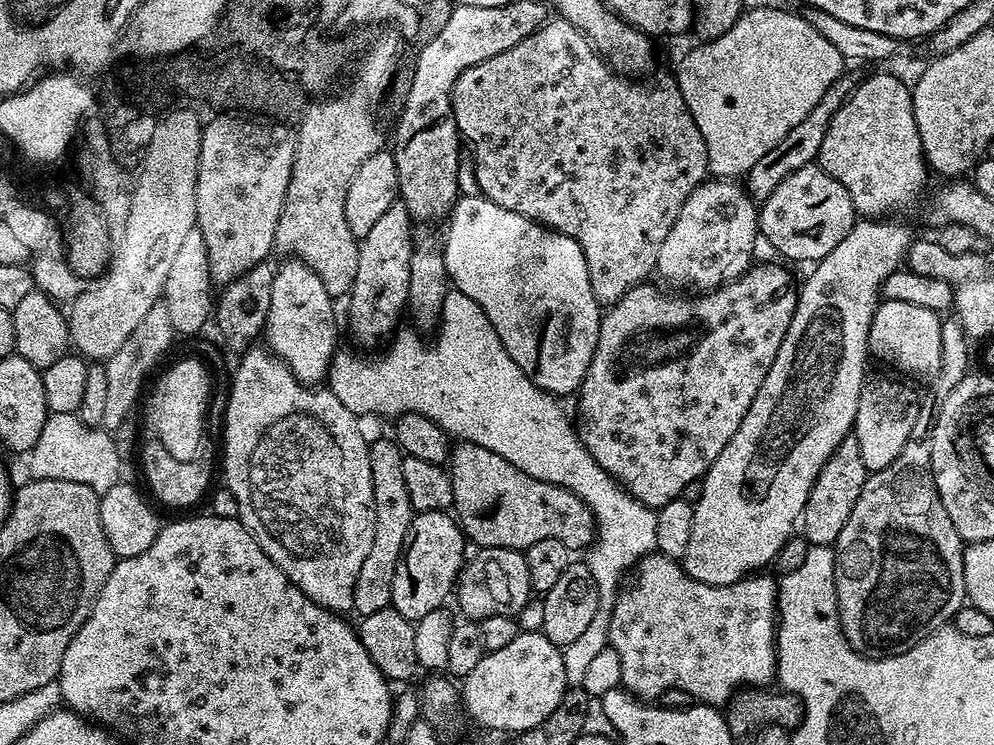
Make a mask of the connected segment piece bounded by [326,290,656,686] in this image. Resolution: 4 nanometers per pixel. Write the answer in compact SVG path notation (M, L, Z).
M452 290L449 291L447 298L444 300L444 309L440 315L440 322L438 331L435 333L436 341L433 344L423 344L421 333L416 330L412 332L404 332L405 330L397 331L394 339L391 341L388 353L385 354L381 360L359 360L352 352L344 352L344 350L337 351L336 355L332 358L332 364L328 368L328 375L326 377L327 387L332 389L332 393L338 398L338 402L342 402L342 406L346 406L346 410L356 413L357 417L365 418L364 416L389 416L395 418L397 416L405 416L408 412L417 412L418 414L430 418L438 427L444 431L449 437L455 438L457 441L469 440L478 446L486 446L486 450L494 450L494 454L506 458L506 462L510 462L510 466L518 466L518 470L522 470L530 478L538 478L547 484L554 486L562 486L569 488L574 494L578 494L578 498L582 498L582 502L586 502L586 506L592 511L593 516L596 518L597 533L596 539L592 541L590 547L587 549L586 563L590 574L594 578L594 582L598 582L598 610L594 610L594 619L586 626L586 631L577 638L575 642L570 642L570 646L562 649L564 654L564 665L566 666L566 678L569 685L580 686L585 683L584 679L588 676L588 671L596 664L596 659L603 654L604 648L609 647L608 642L608 627L610 626L610 618L614 614L614 606L616 605L616 597L618 591L621 589L620 578L624 574L626 568L631 569L641 557L647 554L656 552L656 509L648 508L640 500L635 500L624 488L621 488L619 482L606 470L602 470L602 466L589 454L588 449L580 443L580 438L577 429L568 421L566 413L560 409L561 402L555 395L549 392L544 392L542 389L535 385L534 382L526 376L526 374L519 368L519 364L510 358L510 354L506 352L506 347L502 346L502 339L499 338L498 333L494 330L494 326L490 324L490 319L483 313L482 306L478 302L472 301L466 294Z

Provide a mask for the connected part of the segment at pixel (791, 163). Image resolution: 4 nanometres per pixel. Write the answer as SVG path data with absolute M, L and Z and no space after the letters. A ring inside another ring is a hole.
M851 74L838 77L834 86L830 86L830 90L826 90L826 94L820 99L818 106L814 106L814 110L810 110L810 114L806 114L806 118L802 118L802 122L798 122L798 126L794 126L794 130L790 130L790 134L786 134L786 138L782 138L782 142L778 142L778 146L774 146L774 150L770 150L770 154L766 154L748 171L746 187L748 195L753 200L764 201L767 196L774 194L778 182L790 178L790 174L794 174L794 170L802 170L802 166L813 163L819 157L822 150L822 138L828 128L830 118L848 101L848 97L852 95L857 83L857 77L854 78Z

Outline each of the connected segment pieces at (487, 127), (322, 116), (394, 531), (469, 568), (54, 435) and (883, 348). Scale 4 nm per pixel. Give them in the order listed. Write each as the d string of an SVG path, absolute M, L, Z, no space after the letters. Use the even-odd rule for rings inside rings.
M553 18L534 34L522 38L518 46L510 46L510 50L502 50L502 54L494 54L494 58L486 58L486 62L470 66L452 88L452 113L456 125L461 137L467 143L468 140L472 143L472 152L476 155L476 184L480 187L477 188L479 195L578 242L585 255L586 266L589 267L594 298L601 306L617 304L629 290L645 283L651 277L648 275L656 272L658 250L662 250L662 242L666 242L666 236L670 234L682 206L694 189L710 176L706 142L702 142L702 134L698 134L698 126L694 126L694 118L690 118L690 110L675 79L668 75L662 77L656 85L640 83L644 82L633 82L613 72L608 67L607 60L596 53L591 42L580 31L570 26L570 22Z
M396 34L378 37L369 46L368 53L357 62L356 73L353 74L352 81L341 90L340 96L329 95L327 98L313 99L299 117L301 120L296 132L296 153L290 182L286 186L286 198L282 202L282 214L278 214L278 226L274 230L274 248L277 253L285 252L285 257L301 260L303 264L310 266L310 270L318 274L322 286L326 286L333 298L347 297L354 286L354 278L358 275L360 241L350 230L350 222L346 222L346 190L350 190L350 182L354 182L358 166L362 166L366 158L385 147L384 132L376 121L375 108L396 72L396 63L400 60L400 44L402 45L401 37Z
M395 439L372 440L370 444L370 475L374 477L374 542L362 570L358 570L358 582L354 582L354 612L357 617L369 616L377 610L389 607L394 590L394 570L406 542L406 534L412 525L413 511L410 494L406 491L406 477L402 475L405 453L400 451Z
M482 548L475 553L477 556L465 563L460 579L456 581L454 589L454 604L460 607L460 616L469 620L481 622L491 615L519 617L520 611L533 599L532 582L530 580L530 566L526 564L523 551L518 548Z
M49 413L38 442L27 455L27 475L33 480L53 478L59 481L82 482L84 486L89 486L103 495L122 478L120 452L113 440L113 435L103 429L86 427L77 413Z
M884 300L877 307L870 322L868 350L873 357L885 360L896 368L901 368L909 377L931 377L940 368L942 358L941 317L926 310L926 306L912 306L910 302ZM912 375L912 376L911 376Z

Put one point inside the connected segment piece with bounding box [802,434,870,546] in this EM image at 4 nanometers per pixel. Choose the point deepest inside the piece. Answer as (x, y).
(836, 489)

